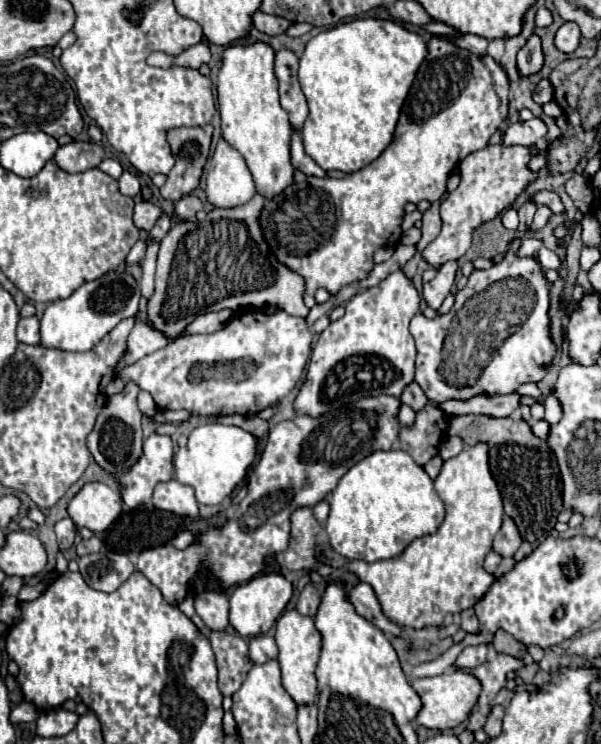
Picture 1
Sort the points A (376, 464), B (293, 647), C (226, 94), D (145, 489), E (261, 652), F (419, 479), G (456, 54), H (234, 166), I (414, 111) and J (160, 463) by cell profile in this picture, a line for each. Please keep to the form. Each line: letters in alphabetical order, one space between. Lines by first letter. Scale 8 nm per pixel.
A F
B
C
D J
E
G I
H

